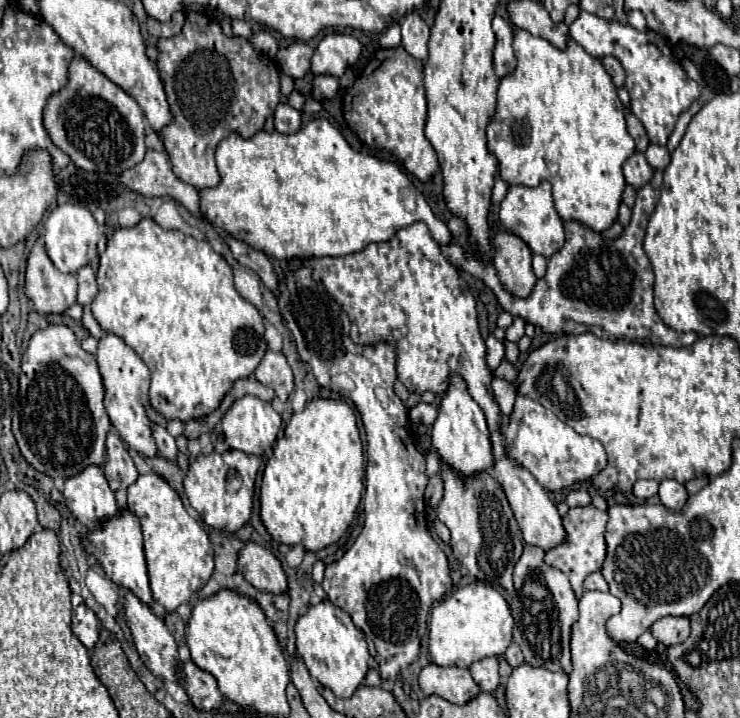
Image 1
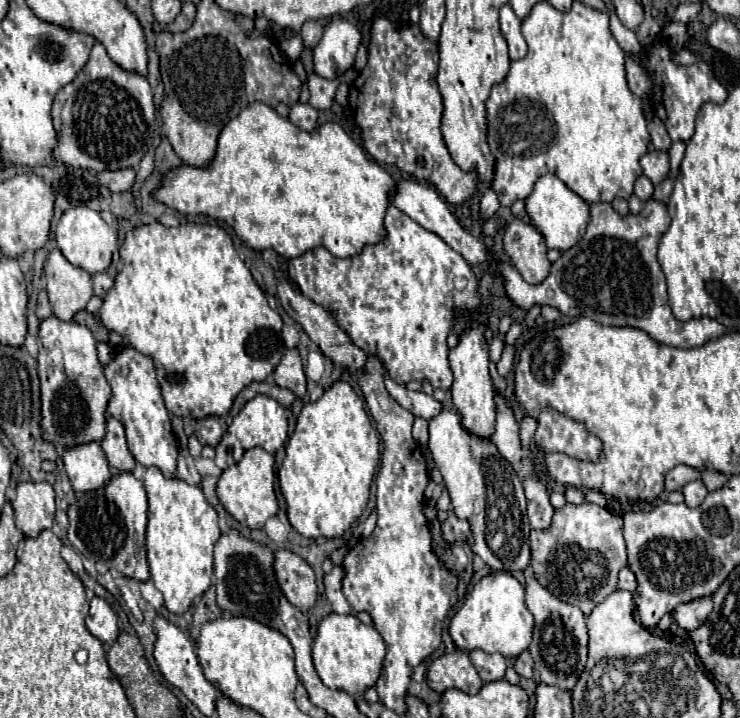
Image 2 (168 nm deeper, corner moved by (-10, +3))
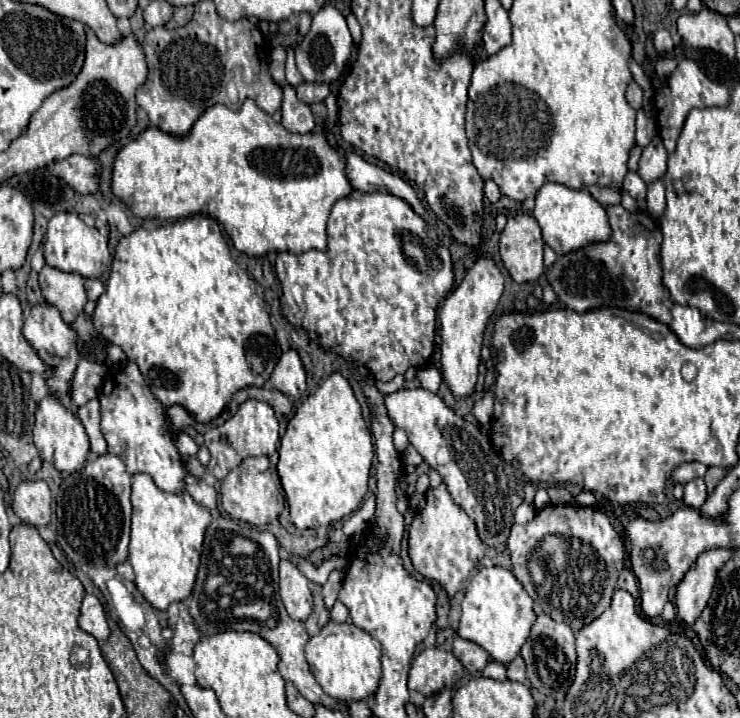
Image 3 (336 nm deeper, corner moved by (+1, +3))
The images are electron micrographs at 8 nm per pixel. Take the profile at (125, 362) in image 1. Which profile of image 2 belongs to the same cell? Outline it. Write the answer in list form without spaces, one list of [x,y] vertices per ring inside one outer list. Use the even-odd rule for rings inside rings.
[[[124,346],[114,354],[110,364],[104,368],[106,380],[112,388],[112,398],[108,402],[108,414],[122,422],[126,428],[126,440],[132,456],[142,466],[156,466],[164,476],[174,476],[176,472],[176,452],[178,444],[172,434],[170,414],[164,406],[160,394],[160,384],[156,380],[156,366],[150,356],[140,354],[132,346]]]

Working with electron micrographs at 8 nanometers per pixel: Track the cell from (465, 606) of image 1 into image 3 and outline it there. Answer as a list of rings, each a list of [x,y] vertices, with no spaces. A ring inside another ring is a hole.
[[[485,566],[467,582],[467,592],[461,600],[461,620],[457,634],[485,648],[493,660],[509,664],[529,638],[537,616],[533,612],[533,598],[511,570],[501,566]]]

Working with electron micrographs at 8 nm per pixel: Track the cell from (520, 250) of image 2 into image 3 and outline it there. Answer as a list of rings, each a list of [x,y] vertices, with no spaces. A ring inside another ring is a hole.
[[[529,212],[509,216],[499,238],[501,260],[515,282],[531,282],[543,274],[543,238]]]

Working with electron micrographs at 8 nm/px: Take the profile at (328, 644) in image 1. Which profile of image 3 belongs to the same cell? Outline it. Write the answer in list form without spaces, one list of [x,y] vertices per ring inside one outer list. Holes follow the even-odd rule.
[[[331,620],[317,636],[307,642],[305,652],[313,676],[317,676],[317,682],[333,700],[367,700],[375,694],[381,680],[381,644],[365,630],[359,630],[349,622],[337,624]]]

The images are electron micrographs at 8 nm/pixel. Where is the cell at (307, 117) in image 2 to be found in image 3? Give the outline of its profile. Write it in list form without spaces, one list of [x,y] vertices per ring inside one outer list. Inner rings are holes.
[[[289,84],[283,88],[281,114],[283,114],[283,122],[281,122],[281,124],[283,124],[289,132],[309,134],[309,132],[313,132],[313,128],[315,128],[313,114],[311,114],[311,110],[309,110],[309,106],[297,100],[295,88],[289,86]]]

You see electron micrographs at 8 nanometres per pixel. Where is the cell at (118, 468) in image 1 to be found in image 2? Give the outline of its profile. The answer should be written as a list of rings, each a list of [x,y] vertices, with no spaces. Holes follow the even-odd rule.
[[[108,418],[106,424],[106,438],[102,440],[102,450],[106,452],[106,458],[116,472],[134,472],[136,460],[128,450],[124,426],[116,418]]]

